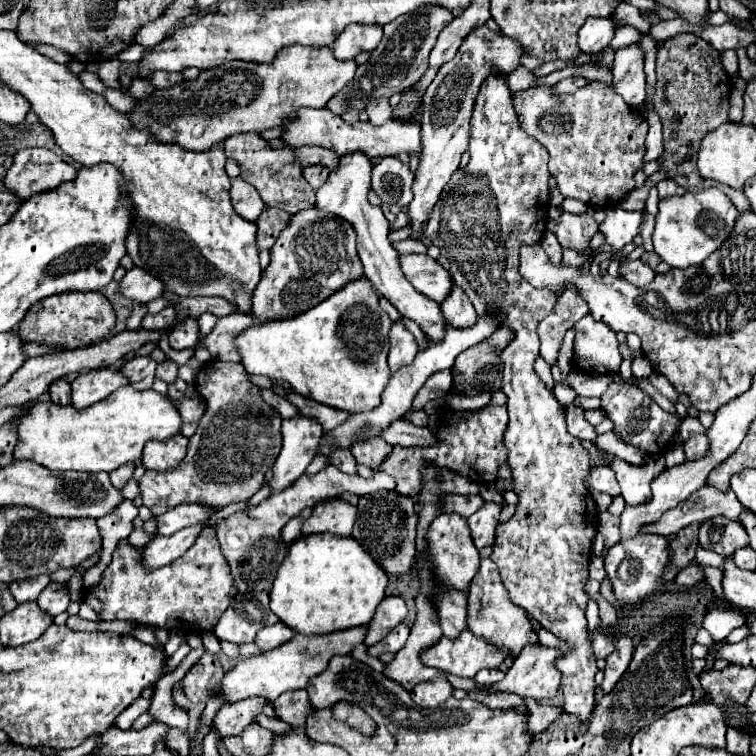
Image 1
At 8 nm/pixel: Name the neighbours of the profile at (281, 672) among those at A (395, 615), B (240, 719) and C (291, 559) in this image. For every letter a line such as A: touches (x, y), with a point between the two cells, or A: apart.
A: touches (365, 633)
B: touches (248, 698)
C: touches (330, 632)

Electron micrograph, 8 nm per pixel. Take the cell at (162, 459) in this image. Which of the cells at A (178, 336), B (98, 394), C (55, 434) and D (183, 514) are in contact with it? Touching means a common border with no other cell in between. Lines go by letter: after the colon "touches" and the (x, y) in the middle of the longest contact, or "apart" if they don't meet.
A: apart
B: apart
C: touches (156, 440)
D: apart

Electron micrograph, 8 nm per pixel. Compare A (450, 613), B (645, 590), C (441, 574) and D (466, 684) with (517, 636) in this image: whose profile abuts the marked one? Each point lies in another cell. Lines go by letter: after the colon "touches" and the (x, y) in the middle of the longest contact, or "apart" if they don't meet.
A: touches (467, 611)
B: apart
C: touches (475, 575)
D: apart

